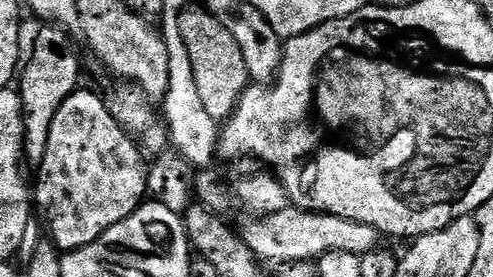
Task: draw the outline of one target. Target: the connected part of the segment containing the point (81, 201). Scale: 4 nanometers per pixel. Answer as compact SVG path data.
M79 89L69 95L64 101L64 105L60 105L60 109L56 109L56 117L52 117L52 129L48 129L48 147L44 149L44 161L36 168L38 175L38 184L33 184L32 199L36 204L36 211L42 214L42 219L46 222L46 231L49 242L58 248L59 252L78 251L81 247L92 245L92 241L96 241L104 233L108 233L108 229L112 229L112 225L120 225L120 221L124 221L131 215L136 208L141 207L147 198L147 164L142 164L144 160L143 152L140 150L137 142L132 138L130 132L116 121L116 117L110 112L107 100L102 99L94 91L85 91Z

